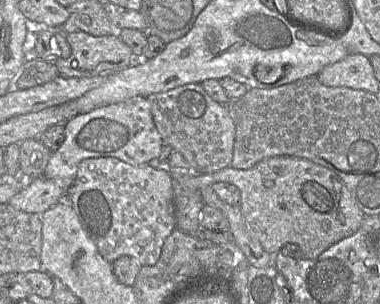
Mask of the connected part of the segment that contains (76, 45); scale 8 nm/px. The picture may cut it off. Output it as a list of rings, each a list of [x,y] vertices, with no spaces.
[[[76,30],[68,32],[66,40],[71,48],[71,55],[66,59],[61,58],[54,62],[62,77],[92,77],[99,74],[113,74],[129,67],[136,61],[131,48],[120,39],[118,34],[92,36]]]

